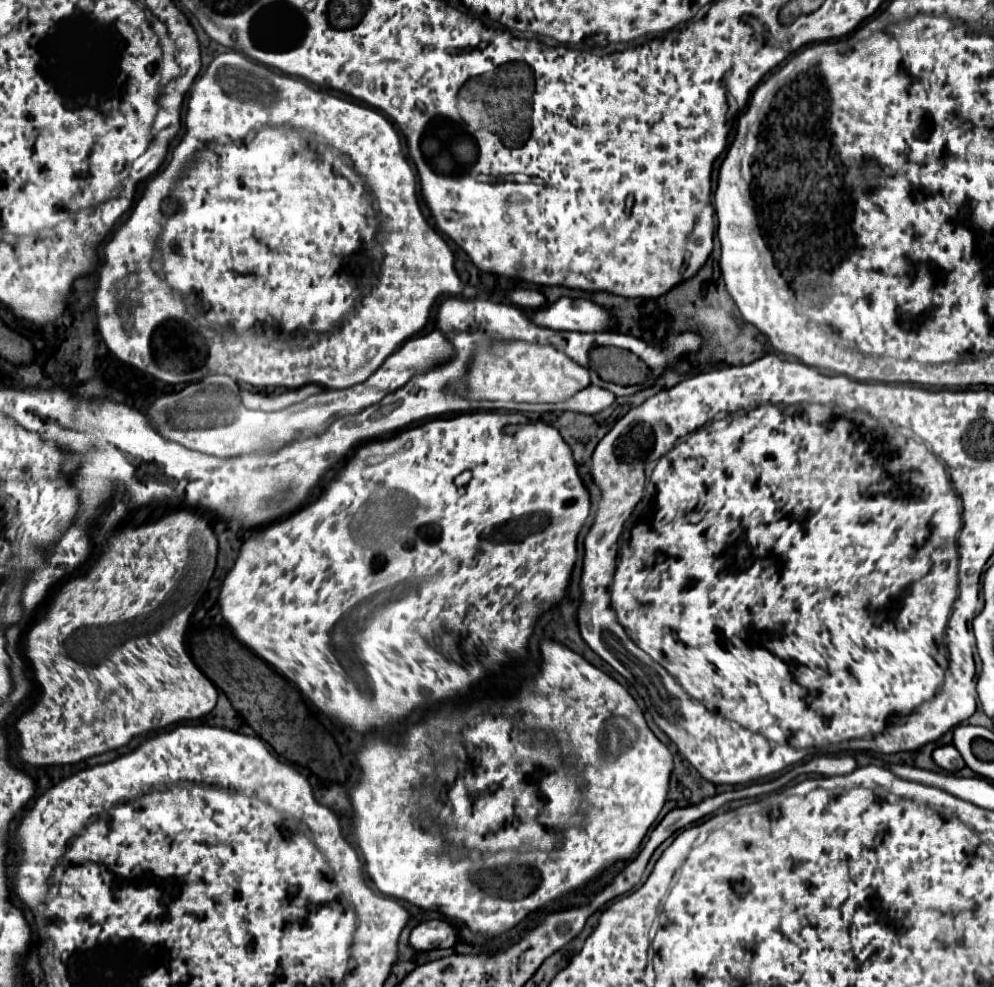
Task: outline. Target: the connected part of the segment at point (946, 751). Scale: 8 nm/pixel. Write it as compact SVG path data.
M953 745L937 747L937 749L933 751L933 759L935 759L935 763L937 763L941 769L945 769L947 773L955 773L955 771L959 771L959 769L965 767L965 761L963 761L961 753L959 753Z

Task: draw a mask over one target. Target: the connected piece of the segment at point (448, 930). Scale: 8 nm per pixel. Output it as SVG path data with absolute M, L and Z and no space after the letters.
M433 919L433 921L425 921L417 925L409 937L411 947L421 949L421 951L453 947L457 941L459 941L459 929L441 919Z

